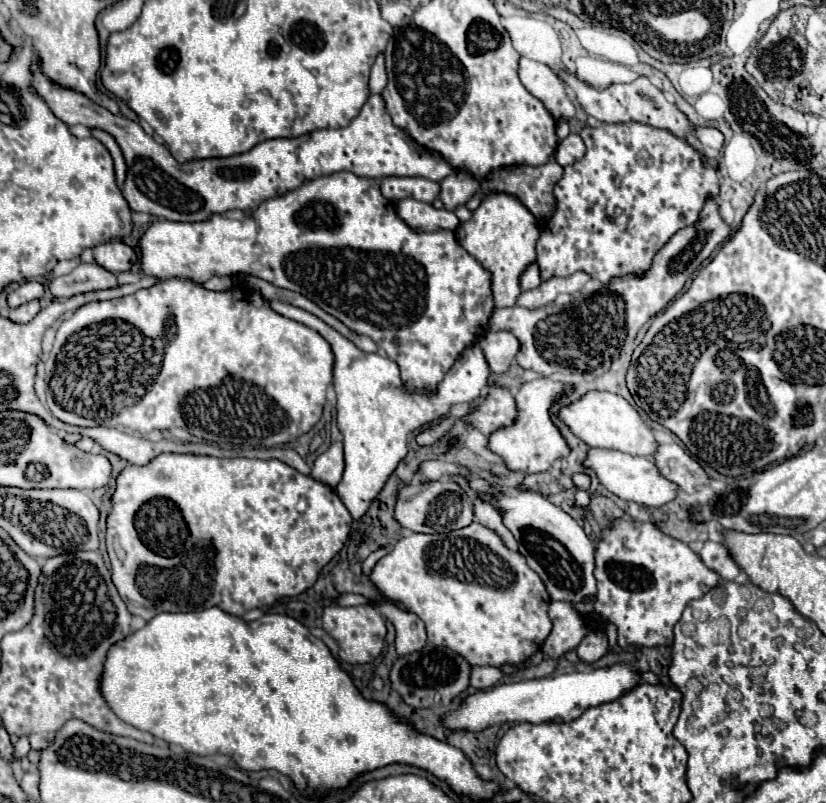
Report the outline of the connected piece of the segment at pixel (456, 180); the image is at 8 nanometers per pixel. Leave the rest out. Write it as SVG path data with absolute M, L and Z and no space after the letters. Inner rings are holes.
M456 170L452 176L446 176L440 186L440 200L446 210L454 210L456 206L466 204L476 192L480 192L480 182L464 170Z

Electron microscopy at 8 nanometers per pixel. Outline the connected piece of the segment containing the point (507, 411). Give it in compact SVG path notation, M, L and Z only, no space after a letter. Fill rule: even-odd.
M488 388L488 398L464 420L480 428L486 436L494 430L512 424L516 418L514 396L506 388Z

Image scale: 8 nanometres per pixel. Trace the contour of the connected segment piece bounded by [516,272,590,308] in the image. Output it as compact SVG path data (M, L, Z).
M576 272L568 278L544 280L538 288L522 292L520 300L516 300L516 304L524 306L524 308L540 308L540 306L554 302L554 298L558 294L572 294L572 292L580 290L588 280L590 280L590 276L586 272Z

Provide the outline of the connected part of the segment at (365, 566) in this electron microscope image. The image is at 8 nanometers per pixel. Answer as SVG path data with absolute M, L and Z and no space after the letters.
M378 548L376 552L372 552L372 554L370 554L370 556L368 556L368 558L362 562L362 570L364 570L364 574L366 574L366 576L370 574L372 566L374 566L374 564L376 564L376 562L378 562L378 560L380 560L380 558L386 554L386 552L388 552L388 548Z

